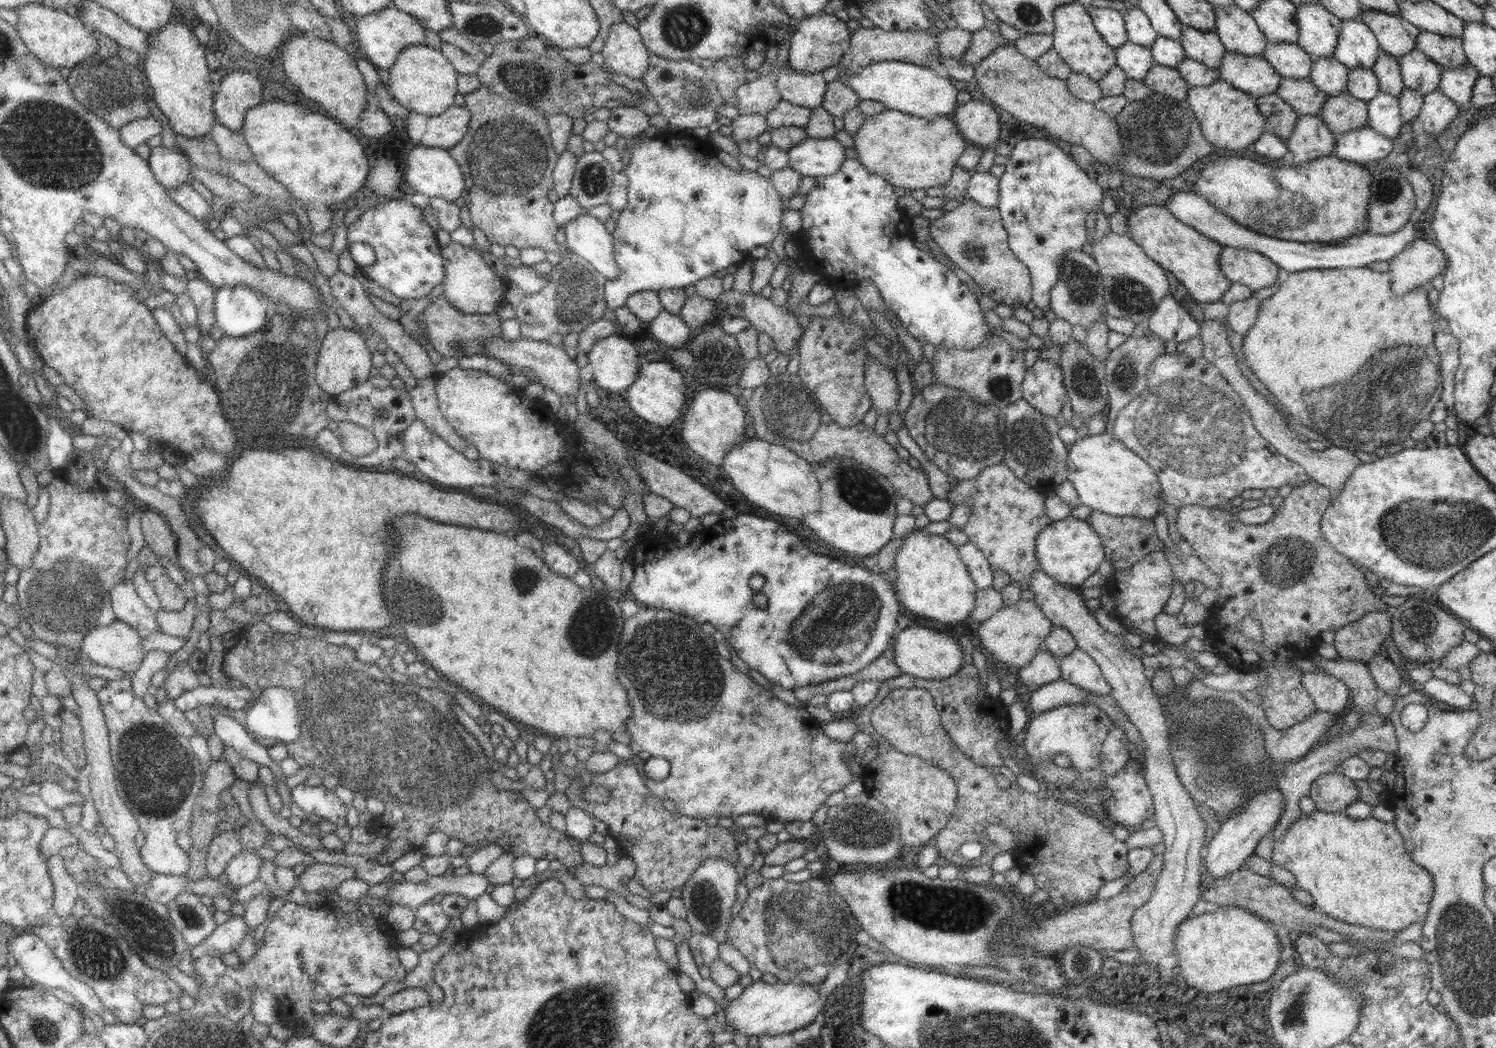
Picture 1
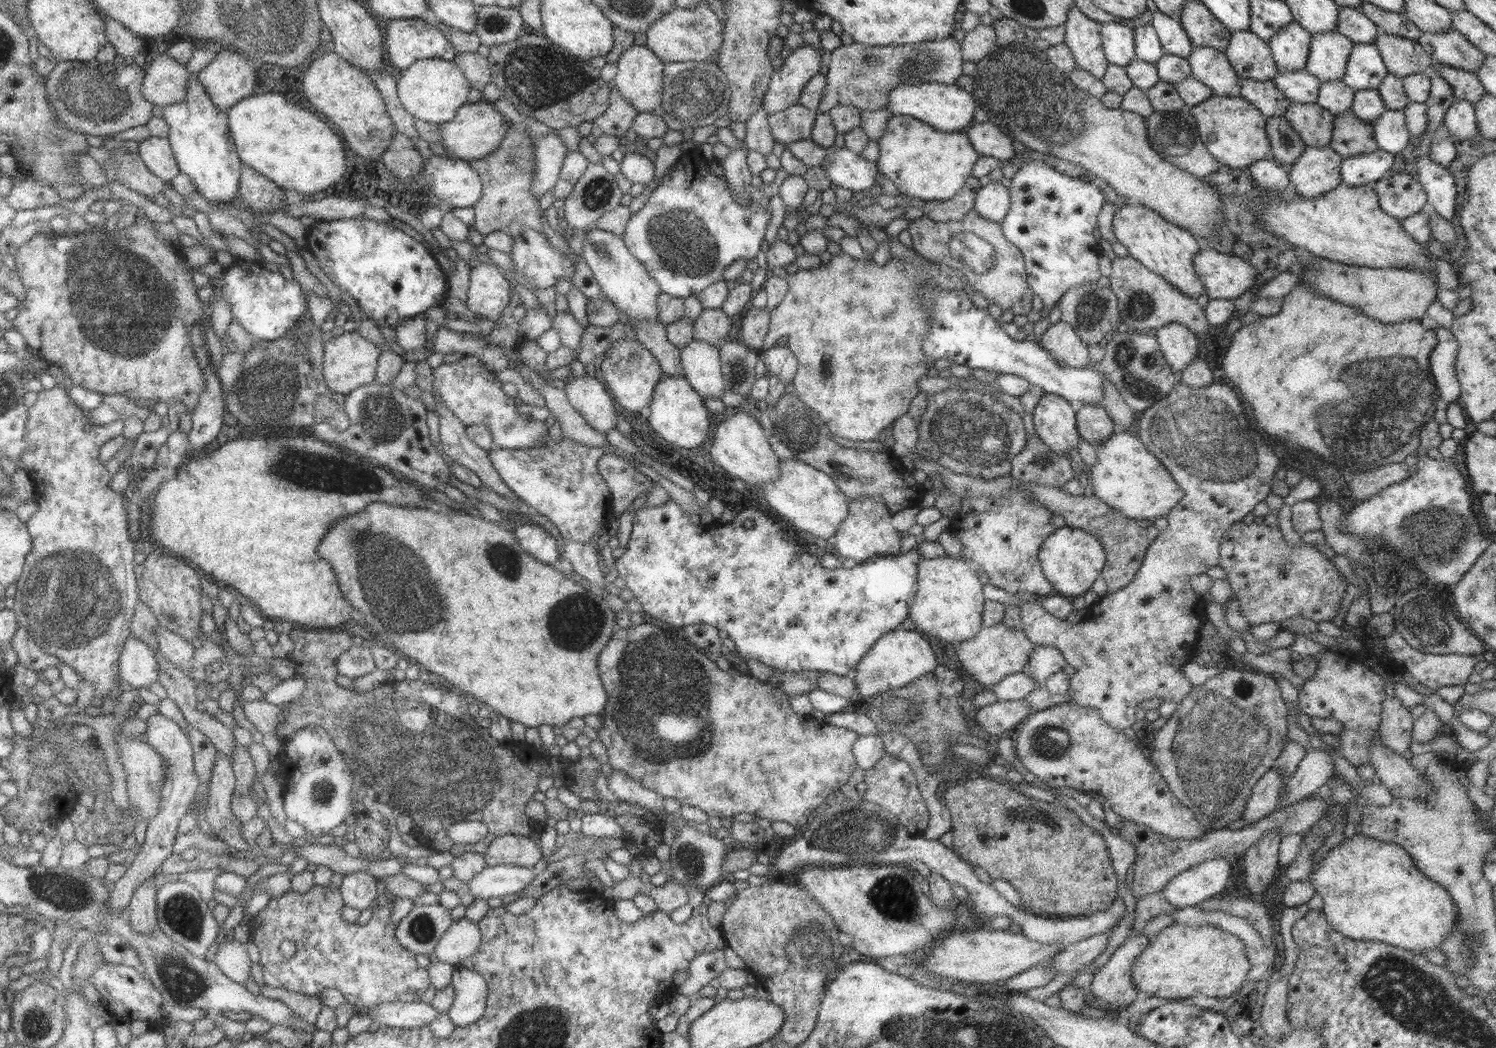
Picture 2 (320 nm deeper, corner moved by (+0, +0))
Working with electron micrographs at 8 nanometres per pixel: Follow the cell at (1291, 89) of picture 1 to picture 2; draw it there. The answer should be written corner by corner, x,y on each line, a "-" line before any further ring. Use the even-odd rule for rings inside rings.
1291,102
1282,115
1305,146
1323,148
1330,144
1334,116
1318,104

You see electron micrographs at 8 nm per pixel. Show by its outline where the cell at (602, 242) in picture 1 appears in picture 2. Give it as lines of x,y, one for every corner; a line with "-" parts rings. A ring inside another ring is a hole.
597,227
586,231
580,256
591,269
600,291
621,314
632,320
657,320
657,296
662,290
643,268
643,265
627,250
621,237

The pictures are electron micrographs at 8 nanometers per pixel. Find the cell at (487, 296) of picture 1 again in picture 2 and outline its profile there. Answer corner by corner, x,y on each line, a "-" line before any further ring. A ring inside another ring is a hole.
480,263
470,269
466,306
482,318
496,321
511,292
509,283
495,265

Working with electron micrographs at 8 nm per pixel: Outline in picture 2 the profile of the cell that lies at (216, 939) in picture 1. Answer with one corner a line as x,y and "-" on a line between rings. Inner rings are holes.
235,939
218,944
213,962
227,979
236,984
244,985
250,979
251,962
247,956
246,944

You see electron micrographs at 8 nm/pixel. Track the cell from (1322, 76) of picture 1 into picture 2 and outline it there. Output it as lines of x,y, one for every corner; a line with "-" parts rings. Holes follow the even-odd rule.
1341,79
1321,82
1315,104
1337,116
1352,106
1355,91
1343,84

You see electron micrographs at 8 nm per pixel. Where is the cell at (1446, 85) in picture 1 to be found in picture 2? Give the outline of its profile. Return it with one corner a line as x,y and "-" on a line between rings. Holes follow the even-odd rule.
1454,100
1444,114
1443,122
1452,140
1467,140
1477,134
1473,104
1466,100

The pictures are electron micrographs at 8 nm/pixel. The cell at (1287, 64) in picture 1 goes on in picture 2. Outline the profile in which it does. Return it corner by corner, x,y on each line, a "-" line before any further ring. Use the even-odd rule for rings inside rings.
1305,69
1277,71
1272,81
1287,100
1299,104
1315,102
1321,84
1319,79

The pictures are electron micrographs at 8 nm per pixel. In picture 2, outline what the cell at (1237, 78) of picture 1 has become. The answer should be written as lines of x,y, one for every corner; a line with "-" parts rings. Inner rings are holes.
1240,78
1240,81
1240,97
1250,102
1266,118
1282,115
1291,103
1277,90
1272,80
1257,82

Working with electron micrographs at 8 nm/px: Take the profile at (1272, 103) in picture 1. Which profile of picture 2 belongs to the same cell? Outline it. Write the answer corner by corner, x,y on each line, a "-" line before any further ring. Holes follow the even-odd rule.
1283,115
1266,119
1266,135
1270,144
1270,157
1281,166
1291,166
1306,147

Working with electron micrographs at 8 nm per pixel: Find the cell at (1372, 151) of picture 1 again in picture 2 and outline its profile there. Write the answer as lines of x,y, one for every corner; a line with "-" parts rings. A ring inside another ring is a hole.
1377,149
1369,154
1357,154
1343,159
1340,163
1341,183
1345,186
1363,186
1374,183
1388,174
1393,163
1393,154

